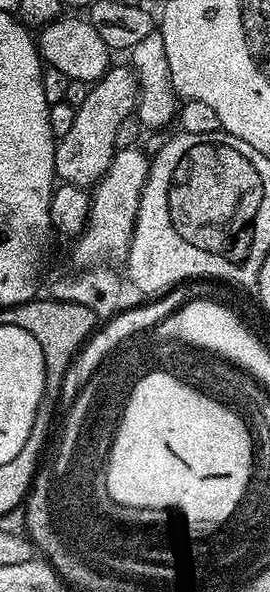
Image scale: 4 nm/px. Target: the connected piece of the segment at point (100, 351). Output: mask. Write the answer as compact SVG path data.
M181 283L169 289L163 295L149 300L147 302L149 305L140 305L137 309L126 310L127 308L125 308L123 311L116 313L111 319L105 320L103 324L93 332L92 336L80 346L76 356L73 357L70 364L68 364L65 377L60 384L59 404L64 407L69 407L74 404L76 397L80 393L80 389L83 388L84 384L101 368L100 364L103 363L104 356L106 356L111 349L117 348L116 350L119 350L129 339L143 334L143 329L155 330L165 317L169 317L170 314L175 313L181 305L187 305L190 298L193 296L190 286L191 284Z

